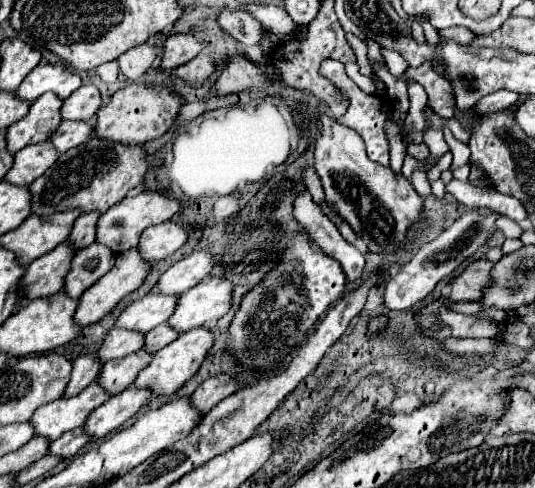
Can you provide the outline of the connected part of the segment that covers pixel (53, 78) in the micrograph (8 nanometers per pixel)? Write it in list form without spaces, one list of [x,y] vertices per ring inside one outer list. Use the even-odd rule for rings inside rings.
[[[40,64],[24,78],[24,82],[20,84],[16,94],[20,98],[34,102],[44,92],[54,92],[62,100],[66,100],[80,86],[82,86],[82,78],[76,72],[68,70],[66,66],[62,66],[62,64]]]

